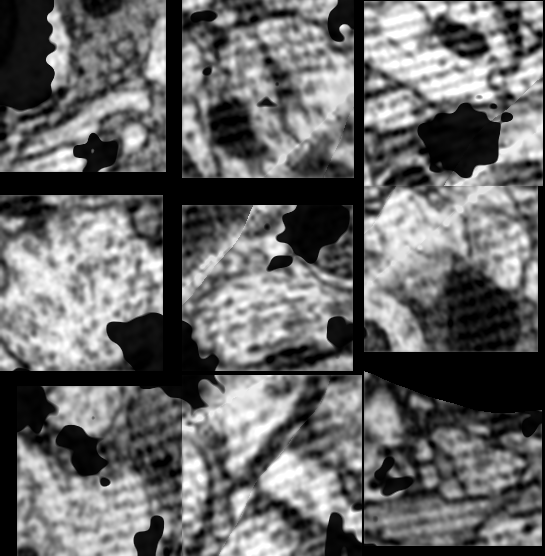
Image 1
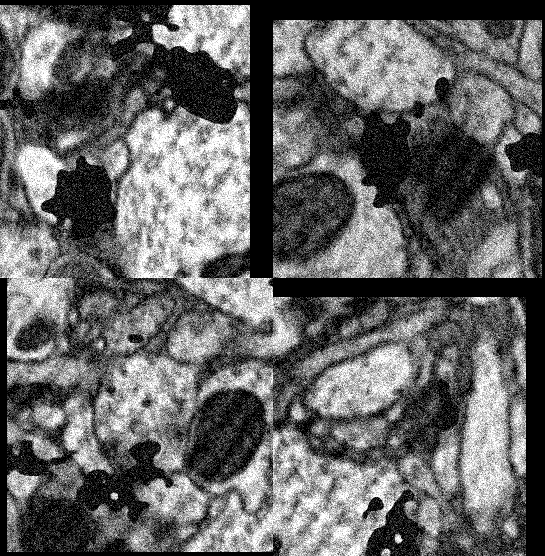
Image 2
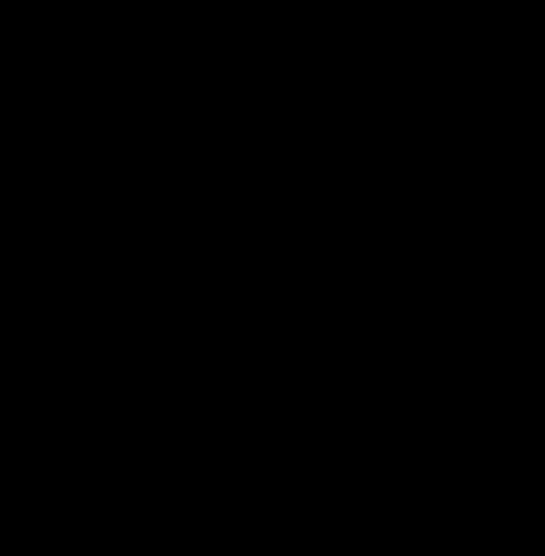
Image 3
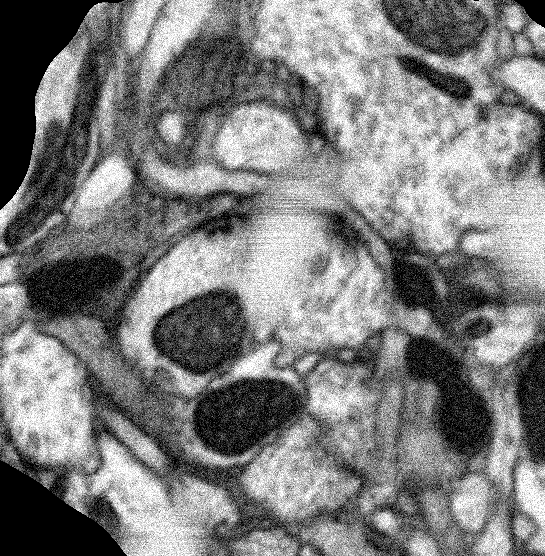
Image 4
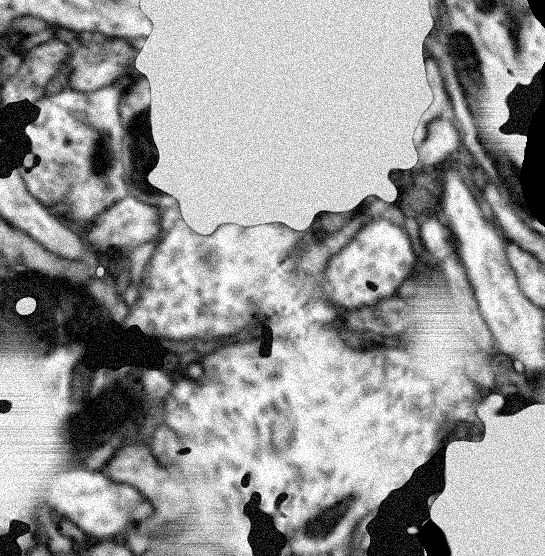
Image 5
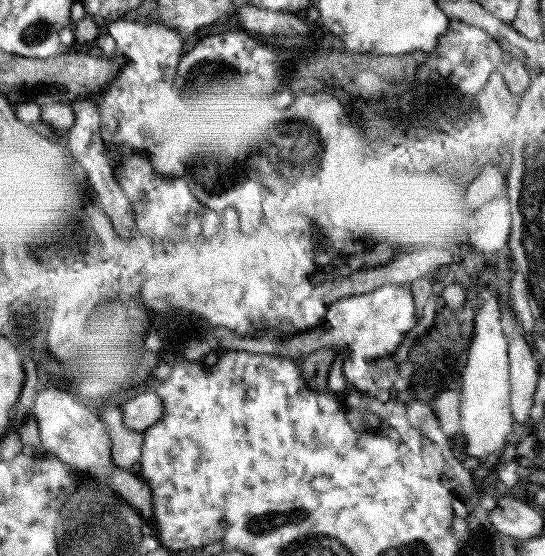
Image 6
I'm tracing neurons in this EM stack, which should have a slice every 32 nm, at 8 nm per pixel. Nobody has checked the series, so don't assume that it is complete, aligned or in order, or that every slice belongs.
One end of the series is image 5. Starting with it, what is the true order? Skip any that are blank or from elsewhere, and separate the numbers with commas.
5, 2, 6, 4, 1

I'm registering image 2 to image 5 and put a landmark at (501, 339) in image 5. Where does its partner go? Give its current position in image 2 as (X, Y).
(467, 498)

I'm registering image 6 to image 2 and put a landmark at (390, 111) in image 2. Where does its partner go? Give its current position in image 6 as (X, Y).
(378, 54)

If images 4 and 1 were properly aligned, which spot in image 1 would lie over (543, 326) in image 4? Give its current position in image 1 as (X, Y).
(226, 444)

